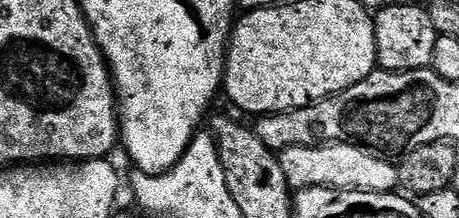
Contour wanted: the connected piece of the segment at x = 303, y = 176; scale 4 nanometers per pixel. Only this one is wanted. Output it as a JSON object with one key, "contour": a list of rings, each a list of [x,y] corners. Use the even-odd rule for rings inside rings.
{"contour":[[[358,144],[286,146],[284,150],[278,151],[277,157],[281,164],[281,172],[285,172],[285,180],[295,192],[314,186],[330,186],[333,190],[389,194],[399,185],[398,165]]]}

